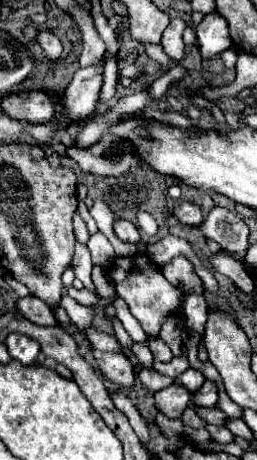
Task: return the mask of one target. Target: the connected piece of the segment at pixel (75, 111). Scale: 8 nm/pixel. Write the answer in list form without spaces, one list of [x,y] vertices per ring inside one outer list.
[[[102,61],[98,67],[78,69],[64,91],[62,109],[70,119],[86,119],[94,113],[102,87]]]

